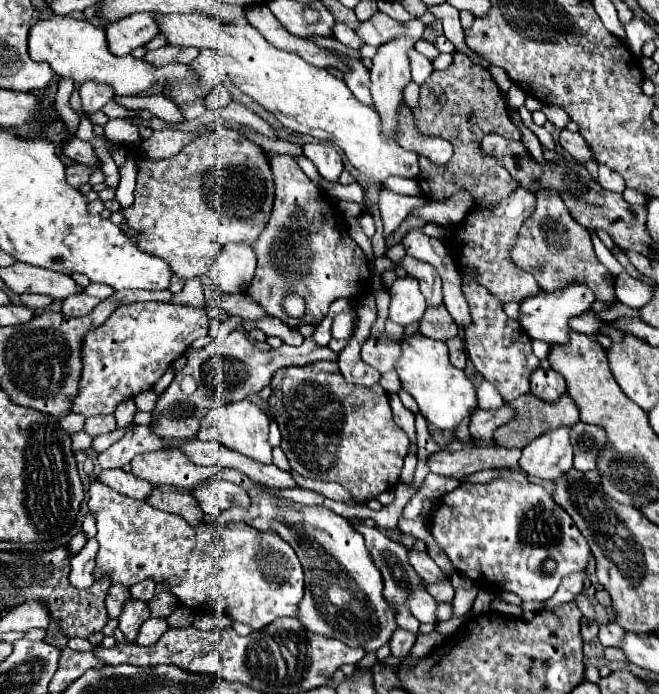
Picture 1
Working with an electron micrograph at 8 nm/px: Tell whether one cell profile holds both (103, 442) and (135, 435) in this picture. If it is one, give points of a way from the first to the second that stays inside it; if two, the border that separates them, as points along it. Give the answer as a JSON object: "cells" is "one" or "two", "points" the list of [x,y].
{"cells":"two","points":[[96,454],[104,452],[112,444],[118,442],[126,434],[128,427]]}

